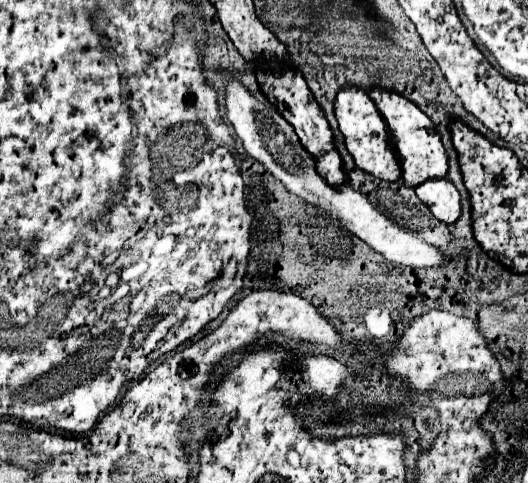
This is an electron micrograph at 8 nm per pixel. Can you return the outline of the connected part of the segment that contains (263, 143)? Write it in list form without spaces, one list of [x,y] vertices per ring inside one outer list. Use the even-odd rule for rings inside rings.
[[[230,80],[226,84],[226,100],[224,100],[228,112],[226,118],[234,126],[236,136],[242,140],[244,150],[258,160],[276,180],[280,180],[292,194],[308,202],[310,206],[324,210],[332,218],[336,218],[344,228],[348,228],[354,236],[358,236],[362,242],[366,242],[376,252],[384,254],[388,260],[424,268],[424,266],[440,266],[442,254],[434,246],[426,244],[424,240],[416,238],[414,234],[402,230],[394,222],[390,222],[384,214],[380,214],[360,192],[350,188],[348,184],[330,186],[318,172],[316,172],[316,158],[308,154],[308,150],[300,144],[296,138],[294,128],[280,116],[270,110],[268,104],[258,102],[238,80]]]

